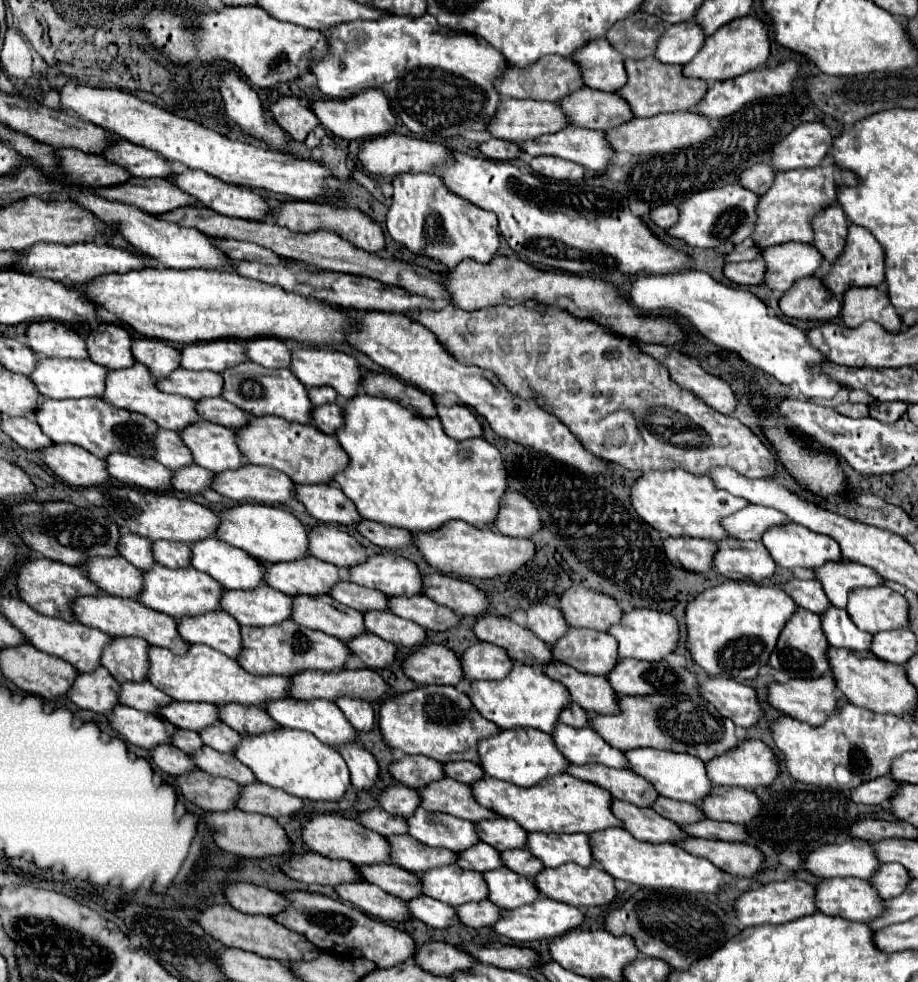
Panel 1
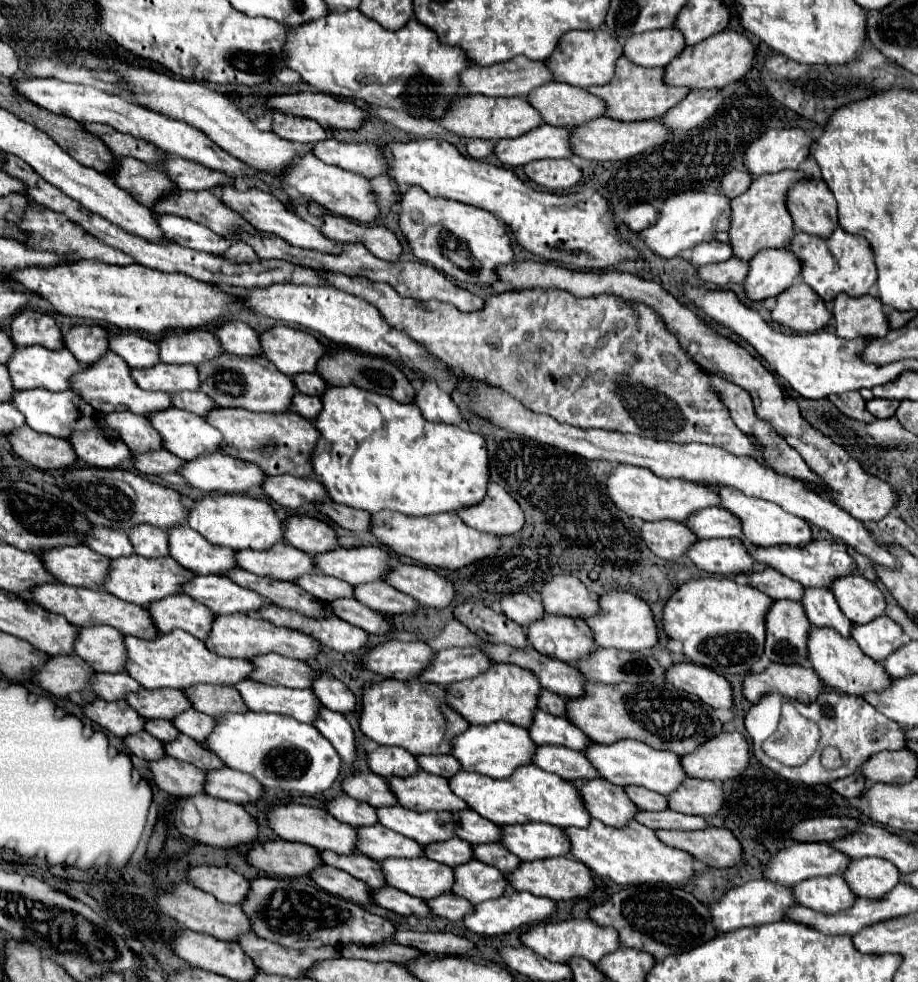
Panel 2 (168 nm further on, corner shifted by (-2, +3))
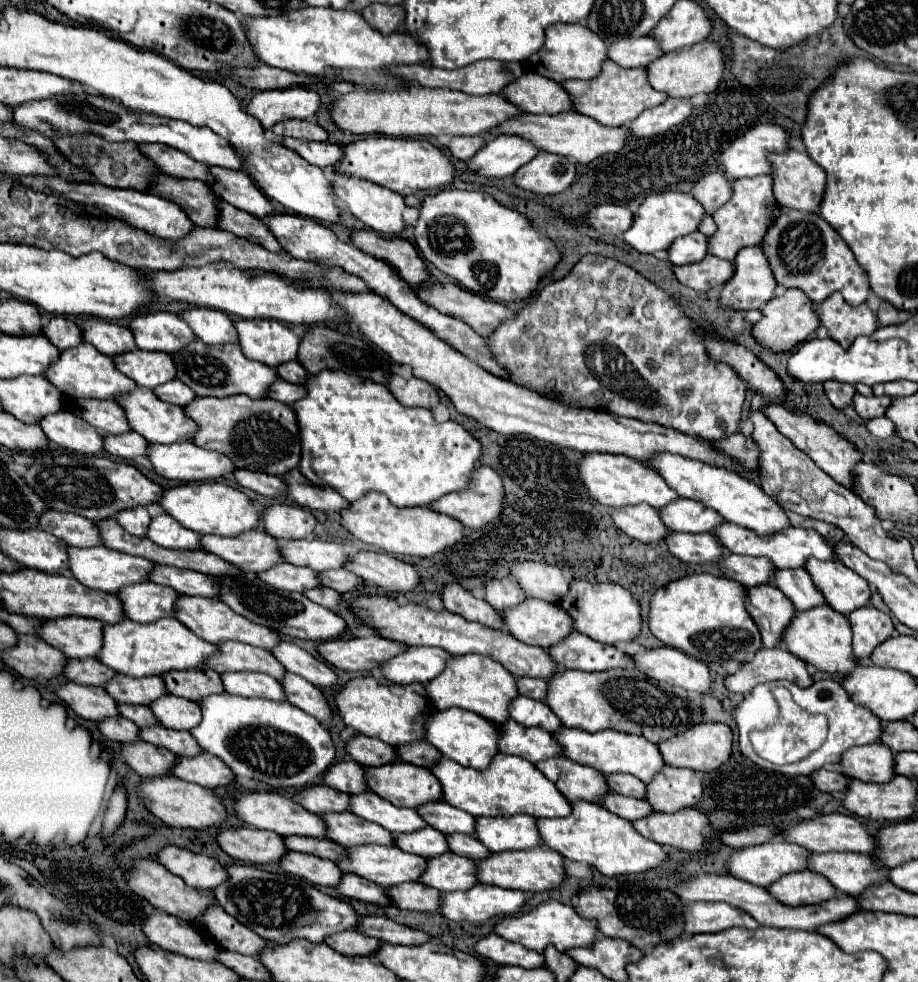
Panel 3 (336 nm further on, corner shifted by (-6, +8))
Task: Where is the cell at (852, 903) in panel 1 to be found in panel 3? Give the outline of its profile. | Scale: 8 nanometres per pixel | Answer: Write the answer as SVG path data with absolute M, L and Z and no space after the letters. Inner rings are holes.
M813 870L789 874L789 876L777 880L777 884L771 884L771 888L767 888L767 890L777 900L781 900L783 904L789 904L789 906L821 904L821 902L837 896L837 888L833 888L833 884L825 876L821 876Z

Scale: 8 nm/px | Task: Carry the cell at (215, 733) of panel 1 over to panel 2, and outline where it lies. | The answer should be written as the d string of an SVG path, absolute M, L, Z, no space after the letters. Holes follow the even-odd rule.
M187 709L185 713L181 713L181 717L173 717L173 723L179 729L179 733L185 733L191 739L201 741L201 743L207 739L211 729L215 727L213 717L209 717L205 713L199 713L195 709Z

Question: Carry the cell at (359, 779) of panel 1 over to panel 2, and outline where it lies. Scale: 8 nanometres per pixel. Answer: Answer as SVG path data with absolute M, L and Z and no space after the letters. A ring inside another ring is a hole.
M321 707L321 717L317 717L317 721L313 725L319 729L319 733L325 739L329 739L329 743L337 749L337 753L341 755L343 761L351 763L355 759L357 747L355 747L353 729L341 713Z

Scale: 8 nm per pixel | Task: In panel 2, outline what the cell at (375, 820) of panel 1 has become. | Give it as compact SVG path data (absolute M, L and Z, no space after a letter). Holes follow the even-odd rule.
M339 795L331 801L325 803L325 811L331 813L337 821L347 823L351 827L361 827L361 825L375 825L377 823L377 813L375 807L369 807L367 803L361 803L349 795Z

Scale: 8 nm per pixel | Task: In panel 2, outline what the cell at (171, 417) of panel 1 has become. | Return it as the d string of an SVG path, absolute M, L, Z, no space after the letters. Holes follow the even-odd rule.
M105 353L99 361L95 361L89 367L83 367L81 373L75 373L71 377L71 391L75 391L85 403L89 403L99 413L113 413L113 411L131 411L137 415L155 413L159 409L167 409L171 405L171 395L167 393L149 393L145 389L139 389L135 381L129 377L129 365L115 353Z

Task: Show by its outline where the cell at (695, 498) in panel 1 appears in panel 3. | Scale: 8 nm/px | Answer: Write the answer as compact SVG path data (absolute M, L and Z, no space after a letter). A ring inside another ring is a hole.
M585 454L579 464L579 478L583 480L587 492L599 500L605 506L623 508L633 504L649 504L653 508L665 508L673 500L679 500L681 496L667 486L663 476L655 472L655 468L645 466L633 458L621 456L621 454Z

